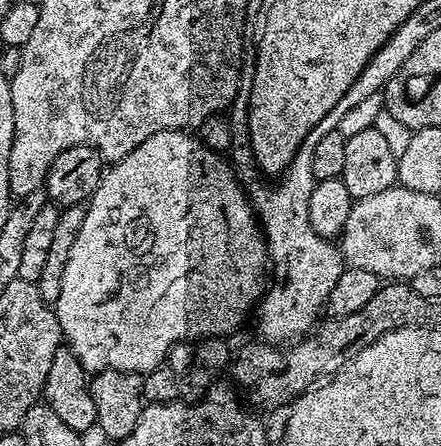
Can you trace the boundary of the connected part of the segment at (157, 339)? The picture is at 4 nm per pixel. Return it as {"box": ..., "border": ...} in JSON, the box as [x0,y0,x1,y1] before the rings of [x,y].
{"box":[53,131,267,373],"border":[[[158,131],[153,133],[153,137],[145,137],[145,141],[141,141],[141,145],[137,145],[137,149],[133,149],[133,153],[129,153],[124,159],[114,160],[104,170],[86,209],[81,233],[77,233],[77,241],[73,241],[73,249],[69,252],[69,261],[65,261],[61,291],[57,293],[53,310],[66,350],[73,352],[88,373],[105,370],[146,373],[166,360],[175,343],[198,341],[208,337],[231,337],[246,321],[247,314],[256,310],[259,300],[265,294],[263,274],[267,271],[267,243],[259,232],[261,227],[252,211],[251,200],[232,164],[220,152],[206,147],[191,131]]]}

